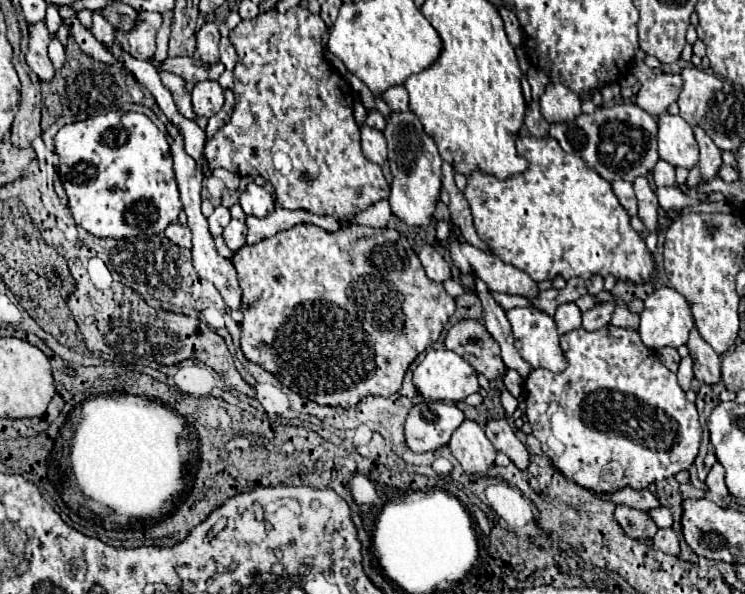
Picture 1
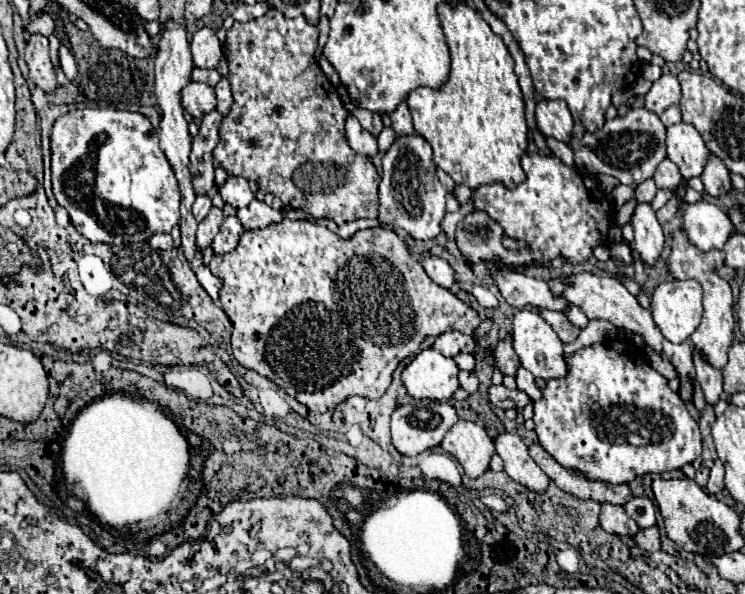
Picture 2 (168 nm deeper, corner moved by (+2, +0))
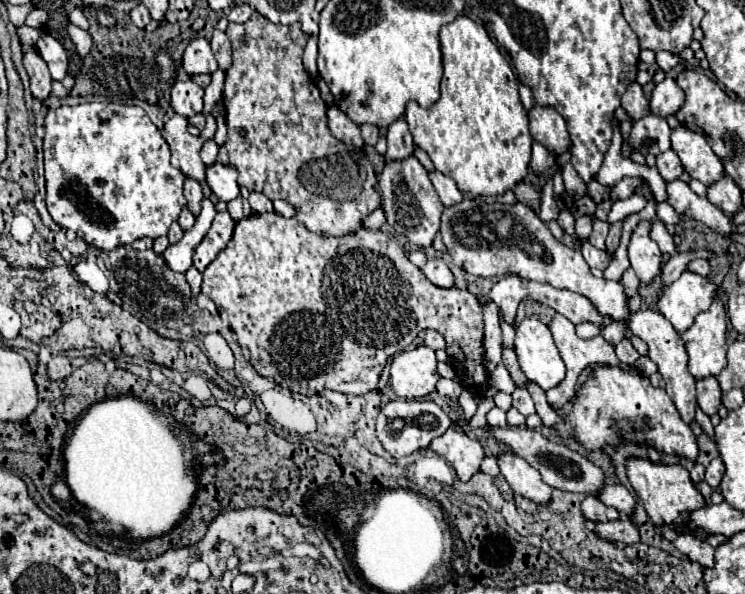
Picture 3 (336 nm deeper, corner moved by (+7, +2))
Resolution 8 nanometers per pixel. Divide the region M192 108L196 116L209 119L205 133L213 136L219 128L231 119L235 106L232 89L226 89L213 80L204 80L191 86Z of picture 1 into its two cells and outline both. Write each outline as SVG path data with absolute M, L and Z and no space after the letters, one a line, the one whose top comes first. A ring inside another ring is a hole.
M208 79L191 86L191 97L195 115L207 119L217 114L225 103L224 91L219 82Z
M226 89L224 91L224 97L225 103L223 103L223 108L221 108L217 114L209 118L207 128L205 129L207 137L213 136L213 134L215 134L219 128L222 128L223 125L227 124L227 121L231 119L231 115L235 106L235 96L233 94L233 90Z

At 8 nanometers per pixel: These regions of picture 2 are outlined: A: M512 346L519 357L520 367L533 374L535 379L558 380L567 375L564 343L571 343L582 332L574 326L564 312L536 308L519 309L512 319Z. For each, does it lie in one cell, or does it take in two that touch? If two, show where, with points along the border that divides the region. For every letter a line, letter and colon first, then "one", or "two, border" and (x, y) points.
A: two, border (539, 310), (539, 314), (563, 343)

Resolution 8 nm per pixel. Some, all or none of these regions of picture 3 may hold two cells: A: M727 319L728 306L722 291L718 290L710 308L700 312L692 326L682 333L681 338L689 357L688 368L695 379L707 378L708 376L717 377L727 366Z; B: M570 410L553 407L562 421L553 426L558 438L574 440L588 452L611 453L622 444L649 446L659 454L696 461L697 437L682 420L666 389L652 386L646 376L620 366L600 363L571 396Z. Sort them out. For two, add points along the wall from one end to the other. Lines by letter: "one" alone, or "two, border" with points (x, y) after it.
A: one
B: one

